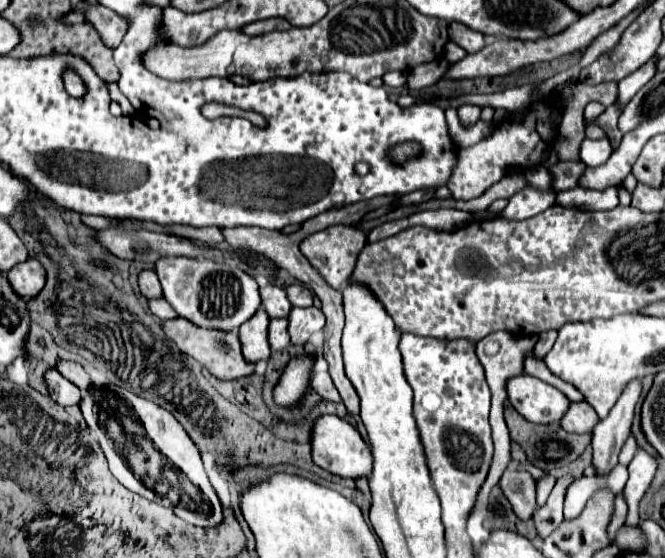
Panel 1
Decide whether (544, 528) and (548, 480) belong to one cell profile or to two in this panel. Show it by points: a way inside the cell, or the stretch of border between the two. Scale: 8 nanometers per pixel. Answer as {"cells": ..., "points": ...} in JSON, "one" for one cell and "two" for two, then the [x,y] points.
{"cells":"two","points":[[537,508],[543,507],[547,502],[553,487],[556,485],[557,477]]}

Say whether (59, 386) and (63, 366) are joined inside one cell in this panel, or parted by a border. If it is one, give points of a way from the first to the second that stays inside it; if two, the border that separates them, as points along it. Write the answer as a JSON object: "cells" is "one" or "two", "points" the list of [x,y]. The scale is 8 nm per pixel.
{"cells":"two","points":[[56,369],[63,377],[65,377],[65,379],[68,379],[69,381],[71,381],[71,383],[77,385],[77,387],[84,394]]}

